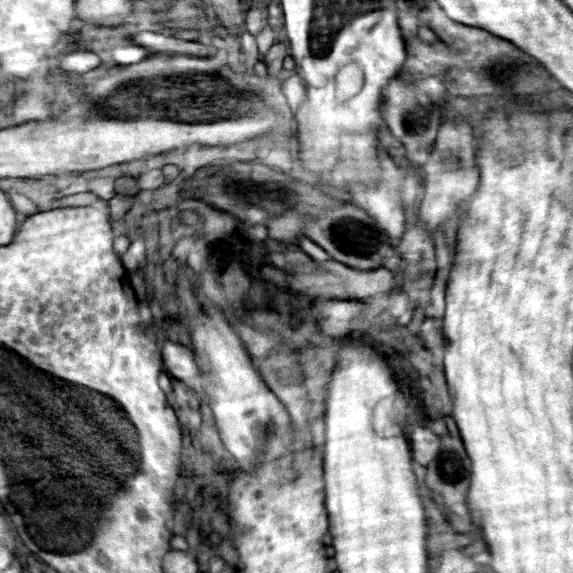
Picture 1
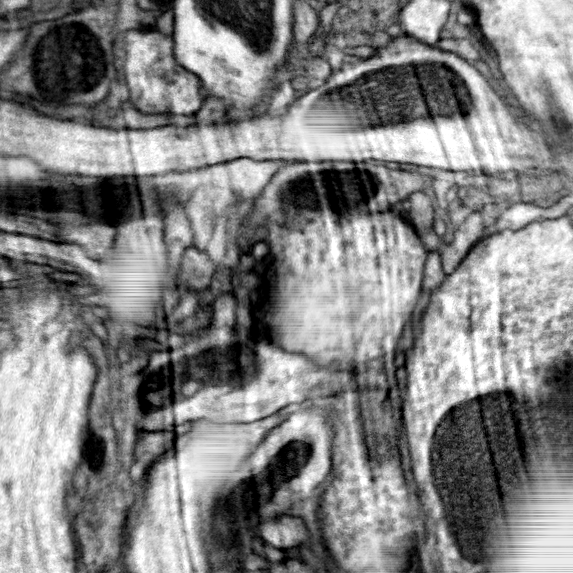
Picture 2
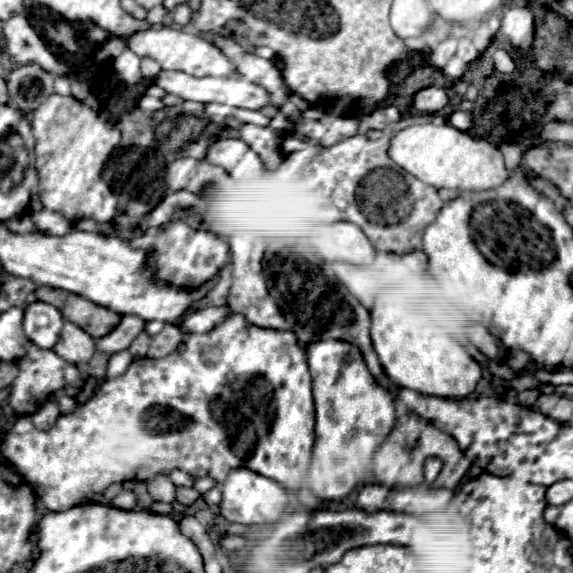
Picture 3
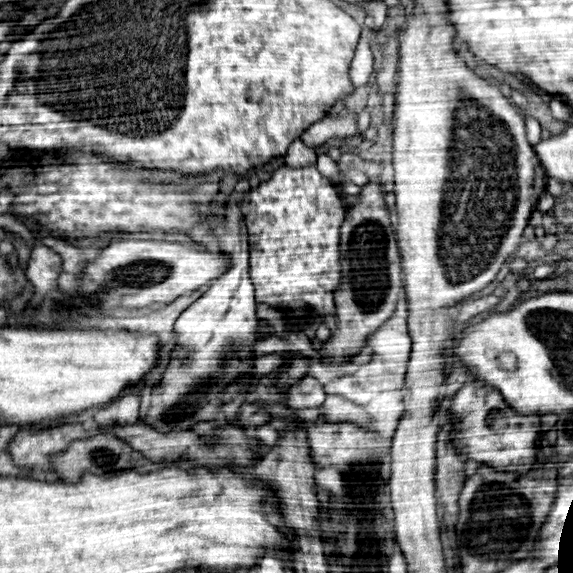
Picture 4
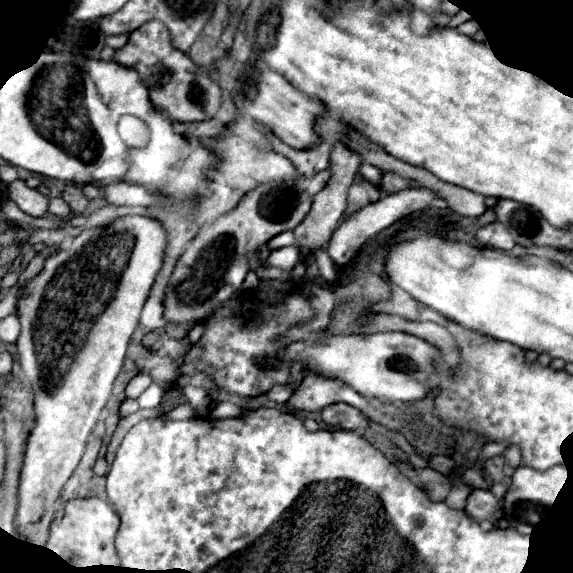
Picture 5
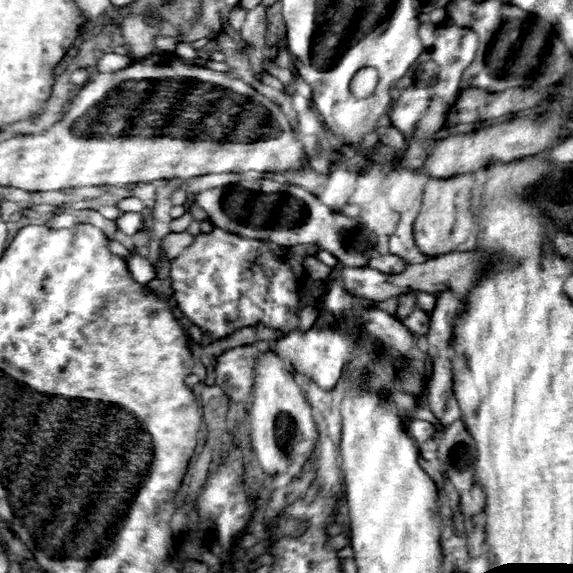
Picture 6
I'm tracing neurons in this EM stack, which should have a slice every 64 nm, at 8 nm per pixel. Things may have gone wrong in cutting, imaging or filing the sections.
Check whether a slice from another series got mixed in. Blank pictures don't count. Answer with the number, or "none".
3

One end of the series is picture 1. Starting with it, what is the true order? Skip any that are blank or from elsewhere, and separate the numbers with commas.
1, 5, 6, 4, 2

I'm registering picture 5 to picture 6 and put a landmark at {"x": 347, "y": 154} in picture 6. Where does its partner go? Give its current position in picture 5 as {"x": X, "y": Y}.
{"x": 190, "y": 172}

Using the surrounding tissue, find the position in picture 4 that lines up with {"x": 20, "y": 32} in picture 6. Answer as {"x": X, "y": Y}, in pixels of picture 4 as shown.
{"x": 563, "y": 39}

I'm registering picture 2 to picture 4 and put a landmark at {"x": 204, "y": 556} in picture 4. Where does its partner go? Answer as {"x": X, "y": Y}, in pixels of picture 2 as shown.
{"x": 10, "y": 324}

